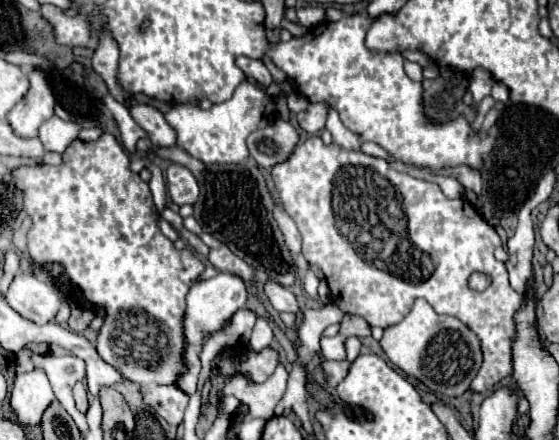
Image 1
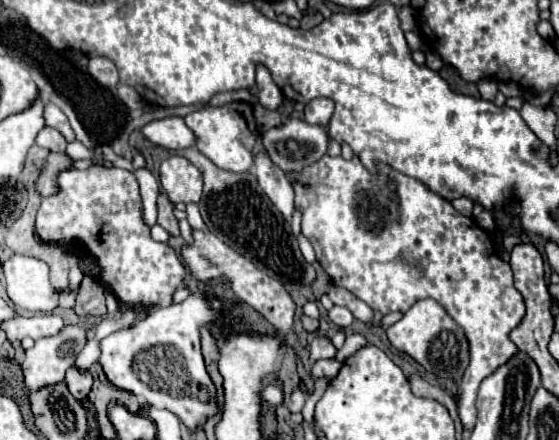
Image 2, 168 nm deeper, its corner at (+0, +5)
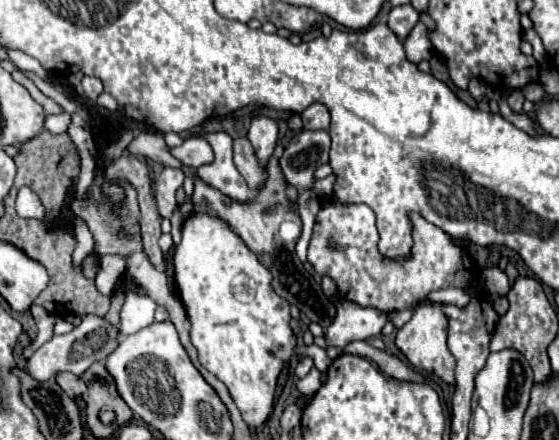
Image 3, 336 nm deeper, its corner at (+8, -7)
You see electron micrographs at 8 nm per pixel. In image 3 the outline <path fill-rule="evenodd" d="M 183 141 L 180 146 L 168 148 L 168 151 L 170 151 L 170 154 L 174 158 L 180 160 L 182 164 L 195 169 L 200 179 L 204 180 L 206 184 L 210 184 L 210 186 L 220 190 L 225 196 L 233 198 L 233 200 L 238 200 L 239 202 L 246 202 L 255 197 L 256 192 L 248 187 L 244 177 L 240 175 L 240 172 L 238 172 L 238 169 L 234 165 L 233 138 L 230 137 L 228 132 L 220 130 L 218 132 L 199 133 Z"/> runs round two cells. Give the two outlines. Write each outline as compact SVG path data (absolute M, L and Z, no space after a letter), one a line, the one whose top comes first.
M206 132L197 134L197 137L204 138L210 144L214 157L212 162L200 165L195 169L201 180L220 190L225 196L246 202L255 197L256 192L252 191L245 183L244 177L240 175L233 160L233 138L228 132Z
M194 136L183 141L180 146L168 148L170 154L177 160L180 160L182 164L196 169L200 165L212 162L214 154L210 144L204 138Z

